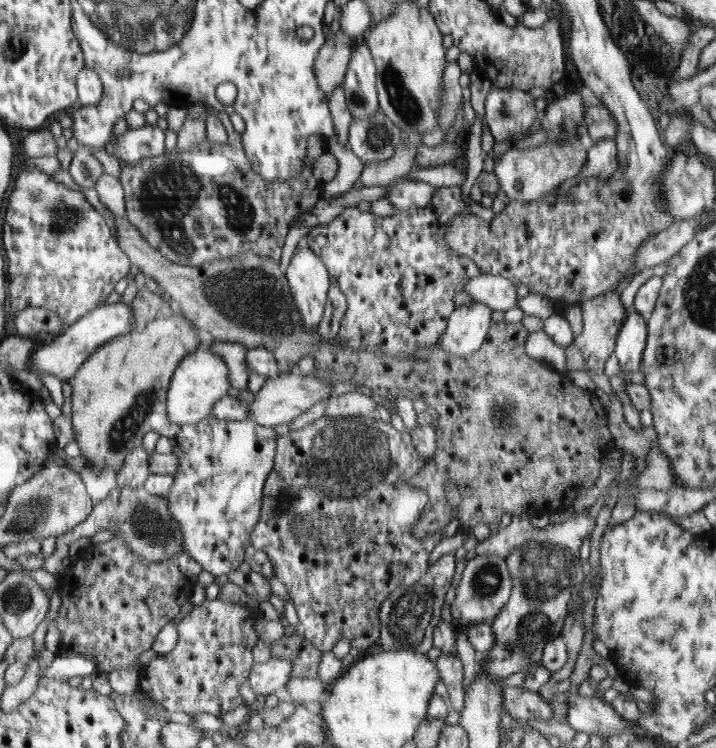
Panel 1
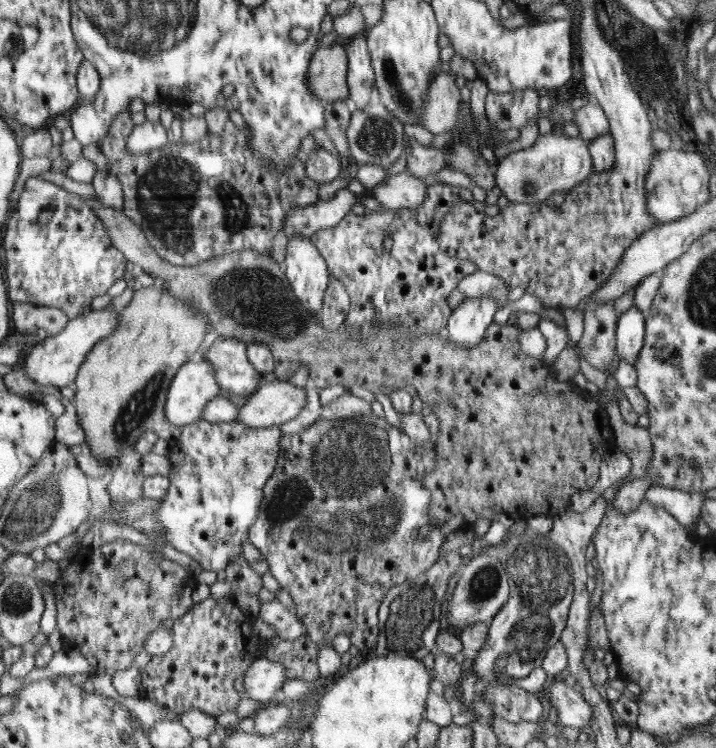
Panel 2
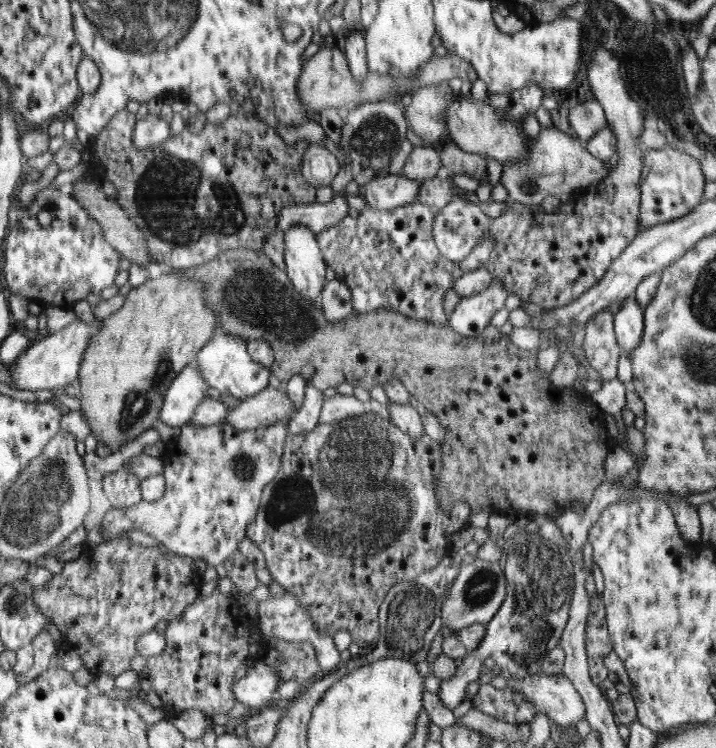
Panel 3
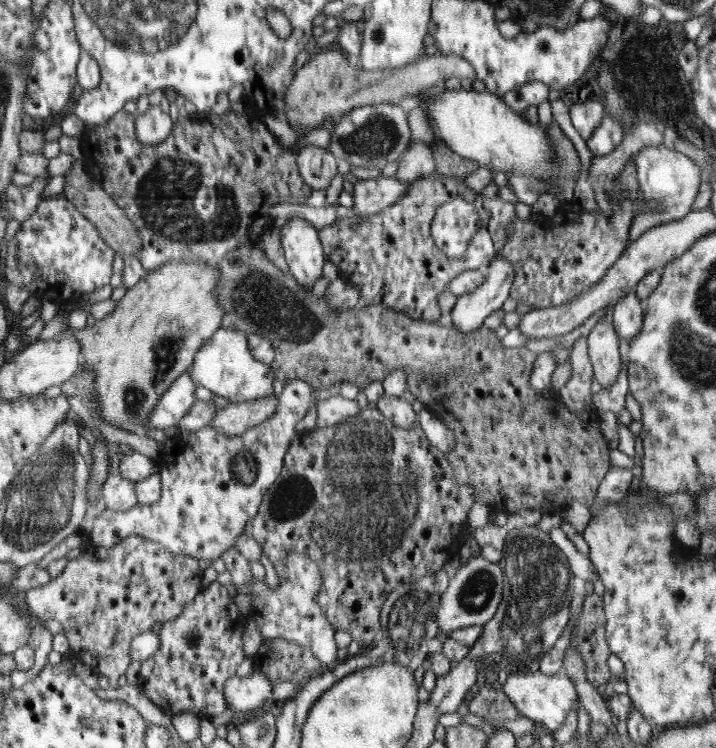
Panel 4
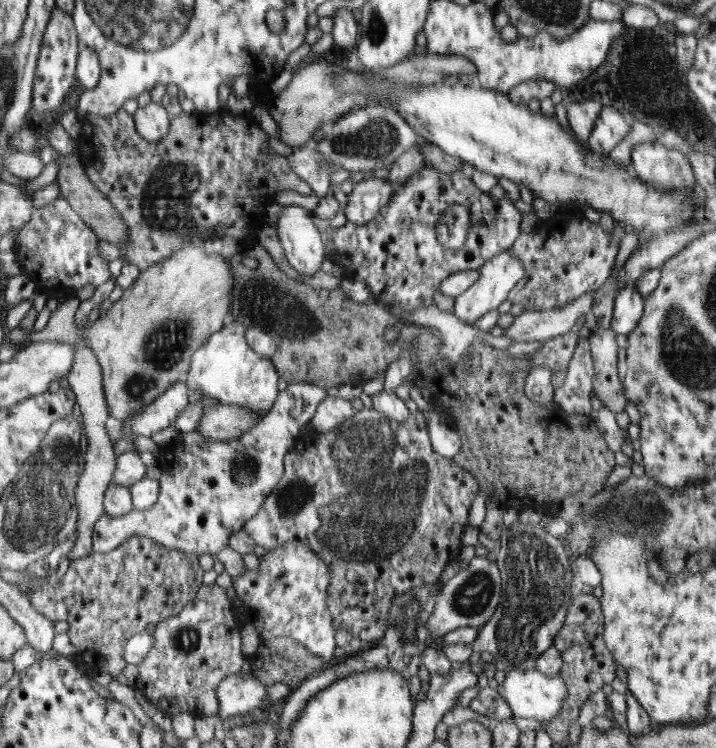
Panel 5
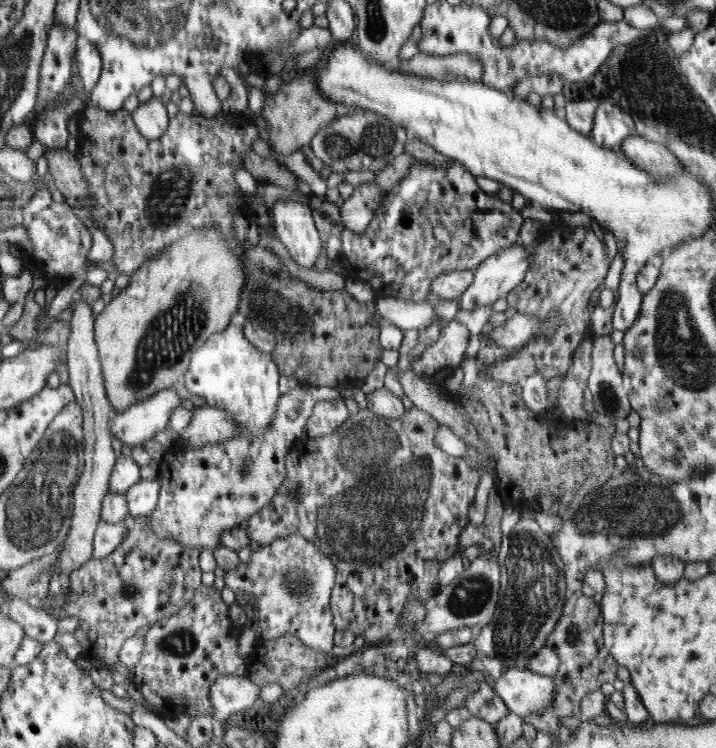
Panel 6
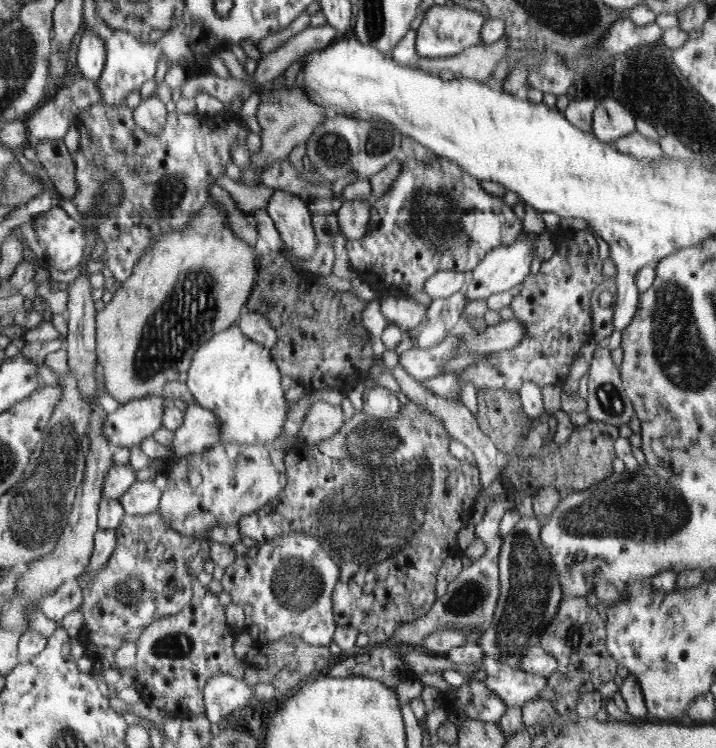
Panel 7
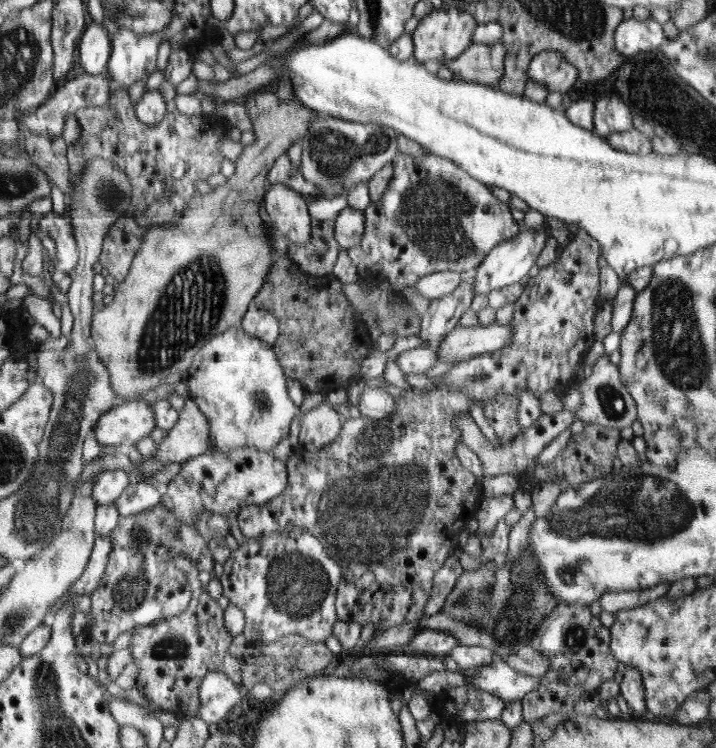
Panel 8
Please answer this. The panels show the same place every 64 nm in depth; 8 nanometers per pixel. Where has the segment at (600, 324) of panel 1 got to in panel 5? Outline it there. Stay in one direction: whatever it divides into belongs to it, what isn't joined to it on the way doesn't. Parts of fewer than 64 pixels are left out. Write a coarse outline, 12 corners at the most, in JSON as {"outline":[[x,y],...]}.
{"outline":[[616,333],[589,336],[592,390],[616,415],[627,402],[616,366]]}

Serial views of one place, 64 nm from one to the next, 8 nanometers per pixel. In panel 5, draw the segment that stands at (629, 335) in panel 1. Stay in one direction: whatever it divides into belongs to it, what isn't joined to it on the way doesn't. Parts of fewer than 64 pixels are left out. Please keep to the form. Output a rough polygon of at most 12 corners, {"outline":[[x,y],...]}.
{"outline":[[626,285],[614,302],[611,329],[630,334],[639,326],[646,300]]}

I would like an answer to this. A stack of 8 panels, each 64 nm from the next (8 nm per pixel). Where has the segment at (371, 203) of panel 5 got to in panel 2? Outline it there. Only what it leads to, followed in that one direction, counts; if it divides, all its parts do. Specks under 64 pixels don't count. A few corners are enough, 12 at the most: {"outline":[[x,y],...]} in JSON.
{"outline":[[397,173],[370,189],[384,209],[416,208],[428,181]]}

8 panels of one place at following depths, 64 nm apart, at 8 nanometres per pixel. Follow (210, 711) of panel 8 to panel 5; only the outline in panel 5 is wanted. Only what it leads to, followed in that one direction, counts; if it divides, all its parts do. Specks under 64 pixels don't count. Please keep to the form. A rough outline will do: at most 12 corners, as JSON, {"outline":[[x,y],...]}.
{"outline":[[252,673],[227,676],[218,688],[222,722],[265,704]]}

